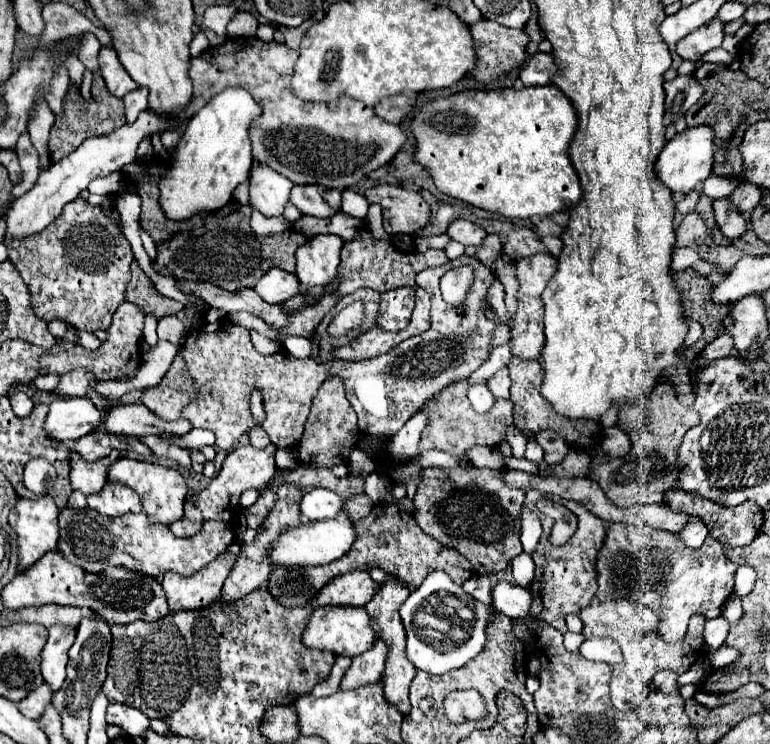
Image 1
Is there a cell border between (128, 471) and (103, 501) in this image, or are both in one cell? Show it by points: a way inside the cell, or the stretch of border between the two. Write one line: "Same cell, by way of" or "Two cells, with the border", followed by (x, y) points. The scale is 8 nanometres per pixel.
Two cells, with the border (107, 482), (123, 484), (124, 486), (130, 487), (133, 491), (136, 491), (136, 494), (139, 496), (142, 505), (142, 512)

